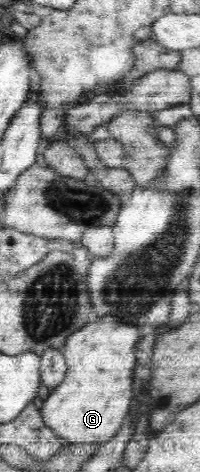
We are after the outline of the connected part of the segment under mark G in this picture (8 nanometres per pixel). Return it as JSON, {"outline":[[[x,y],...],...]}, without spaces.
{"outline":[[[109,315],[96,317],[95,323],[85,325],[67,338],[61,347],[67,372],[40,408],[41,419],[57,437],[68,444],[102,444],[116,436],[130,412],[132,374],[137,364],[135,344],[140,336],[136,325],[116,321],[116,317]]]}

